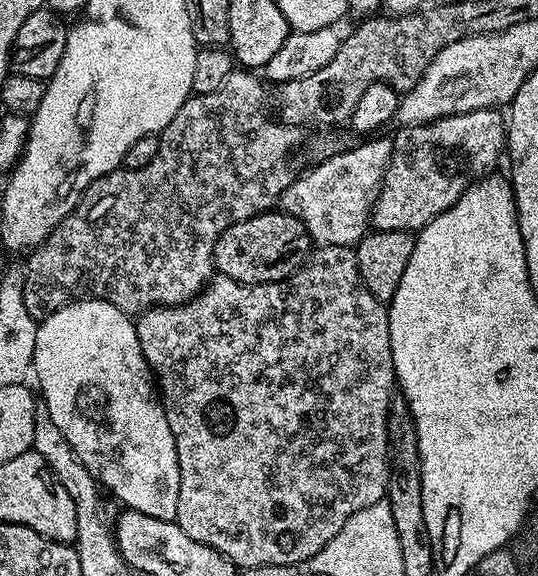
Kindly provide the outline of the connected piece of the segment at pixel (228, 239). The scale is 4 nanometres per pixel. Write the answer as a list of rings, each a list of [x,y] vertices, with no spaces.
[[[268,211],[258,213],[256,217],[250,217],[241,223],[233,223],[221,234],[215,244],[215,268],[222,276],[233,279],[237,283],[260,285],[270,281],[284,281],[286,277],[293,276],[312,252],[311,236],[301,219],[282,211]]]

